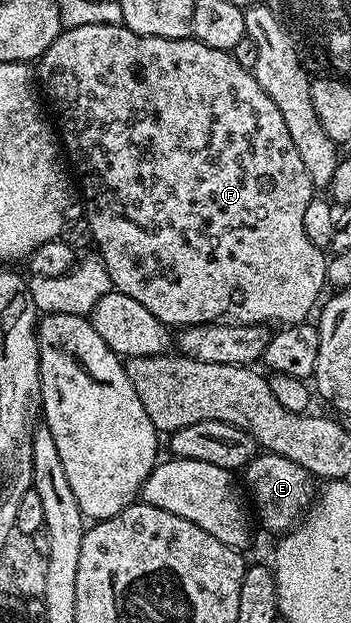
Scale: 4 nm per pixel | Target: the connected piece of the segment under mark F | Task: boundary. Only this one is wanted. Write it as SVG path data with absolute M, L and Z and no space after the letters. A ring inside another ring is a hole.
M83 24L83 28L62 29L61 35L36 63L35 78L51 114L53 109L55 129L79 183L83 214L93 233L96 253L100 254L103 264L107 264L114 290L131 296L131 300L139 300L151 316L170 328L201 326L204 322L277 322L281 326L294 326L310 317L313 305L315 310L322 301L321 289L327 286L326 251L311 244L307 232L303 232L303 216L307 212L307 204L311 204L315 197L315 187L311 184L311 176L307 176L307 168L303 168L303 159L295 149L291 132L287 132L287 124L283 124L283 112L279 112L279 108L275 108L275 100L259 88L259 80L252 70L243 68L230 51L207 48L207 44L192 36L160 38L136 34L123 24Z

